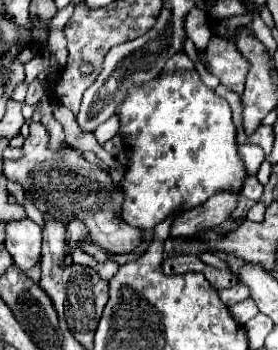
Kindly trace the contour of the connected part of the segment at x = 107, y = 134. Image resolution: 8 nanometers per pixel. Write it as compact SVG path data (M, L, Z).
M111 116L107 122L103 122L93 134L95 134L95 138L97 138L97 142L99 144L105 144L107 140L111 140L115 134L117 134L117 130L119 130L119 120L117 120L117 116Z

